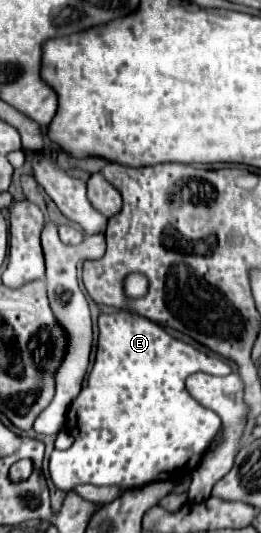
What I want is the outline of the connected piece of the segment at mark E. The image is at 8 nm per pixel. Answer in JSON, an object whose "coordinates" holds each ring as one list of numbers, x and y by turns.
{"coordinates":[[117,311,99,315,99,341,93,369,87,379,87,387,81,389,77,399,67,411,65,431,75,437,75,443,65,451,53,451,49,461,49,473,57,489,71,491,77,485,119,485,119,487,141,487,163,473,177,473,185,465,185,473,191,473,211,439,221,427,221,419,211,409,199,405,185,389,187,375,197,371,213,375,229,375,231,369,221,357,207,355,195,347,171,337,161,325,133,313]]}

